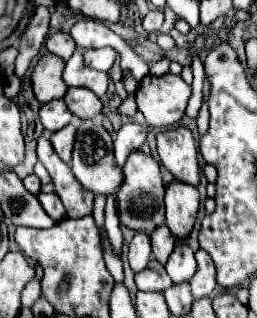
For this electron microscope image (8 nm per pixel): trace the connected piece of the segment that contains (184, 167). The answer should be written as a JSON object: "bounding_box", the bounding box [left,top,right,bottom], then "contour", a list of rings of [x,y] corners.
{"bounding_box":[157,126,201,186],"contour":[[[177,126],[157,134],[157,152],[161,164],[181,182],[199,186],[201,166],[195,138],[189,128]]]}

